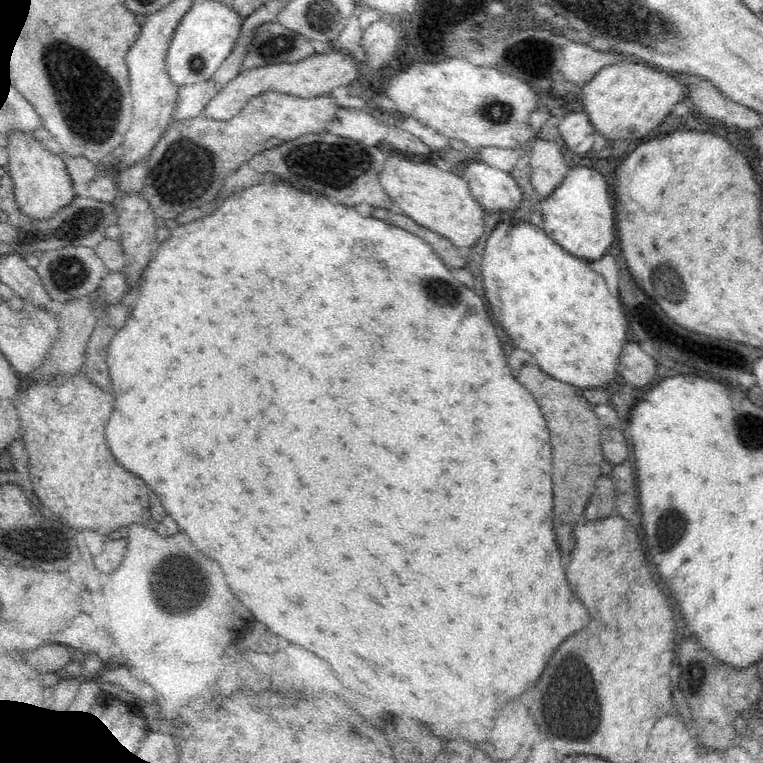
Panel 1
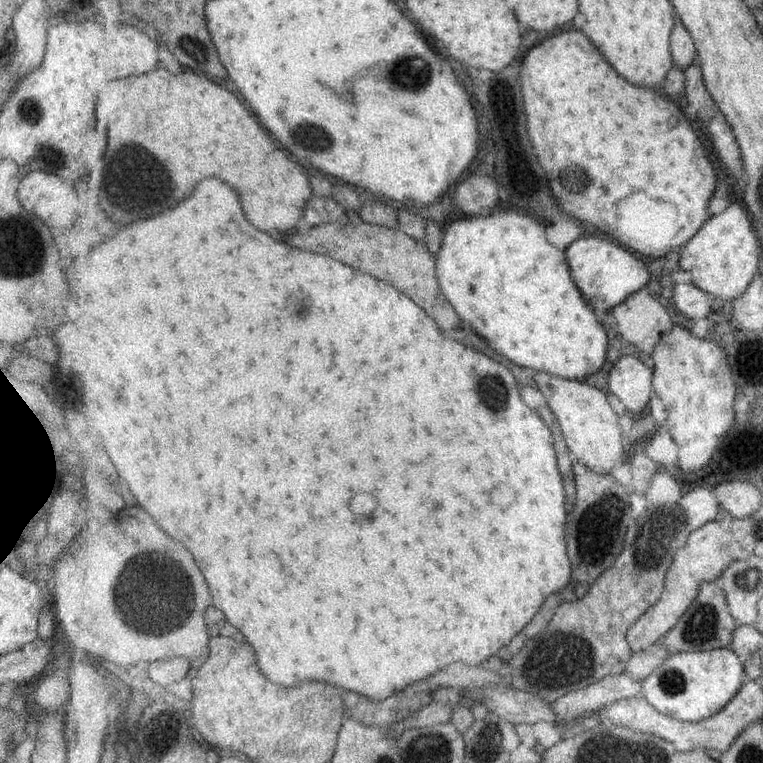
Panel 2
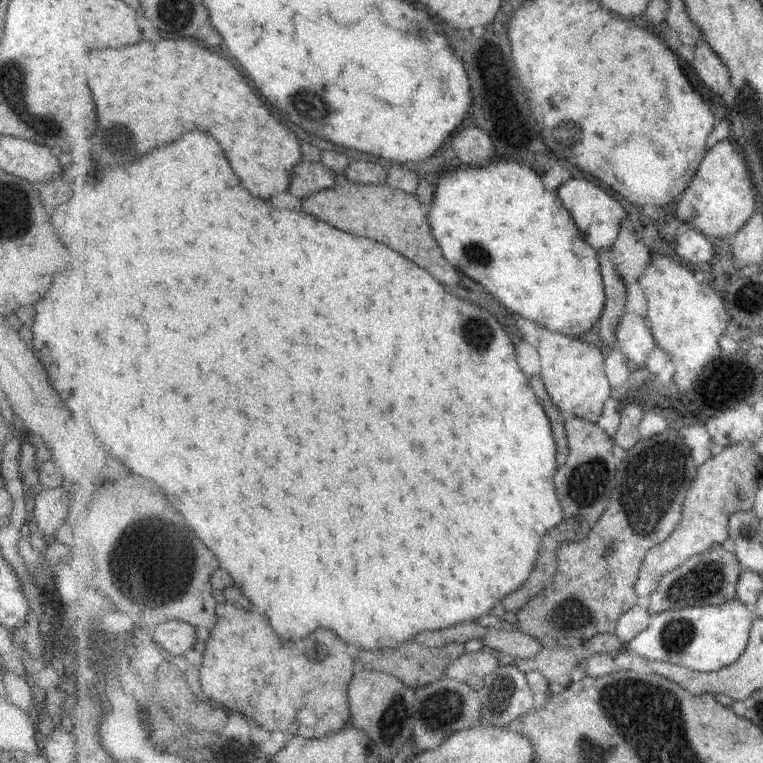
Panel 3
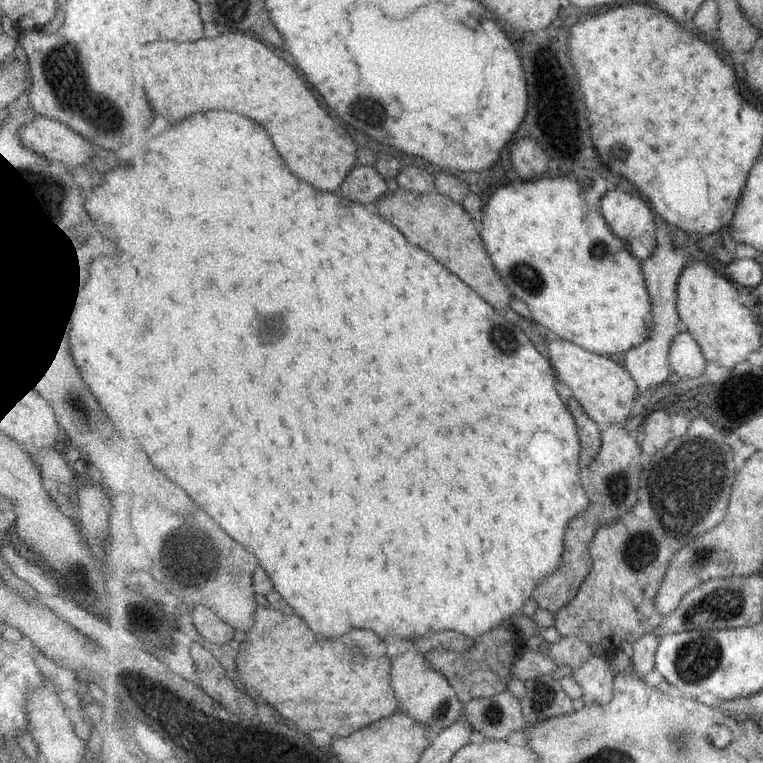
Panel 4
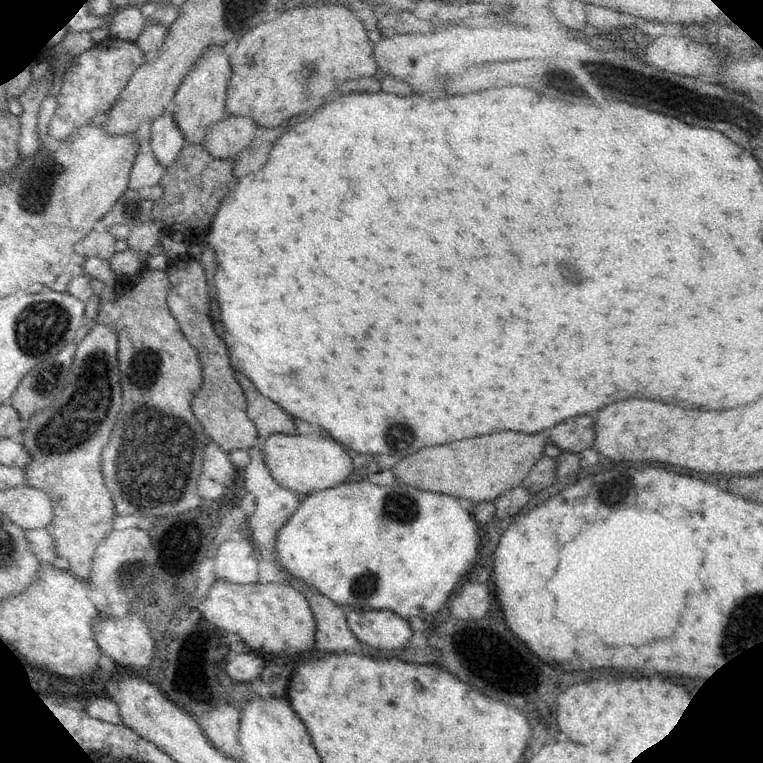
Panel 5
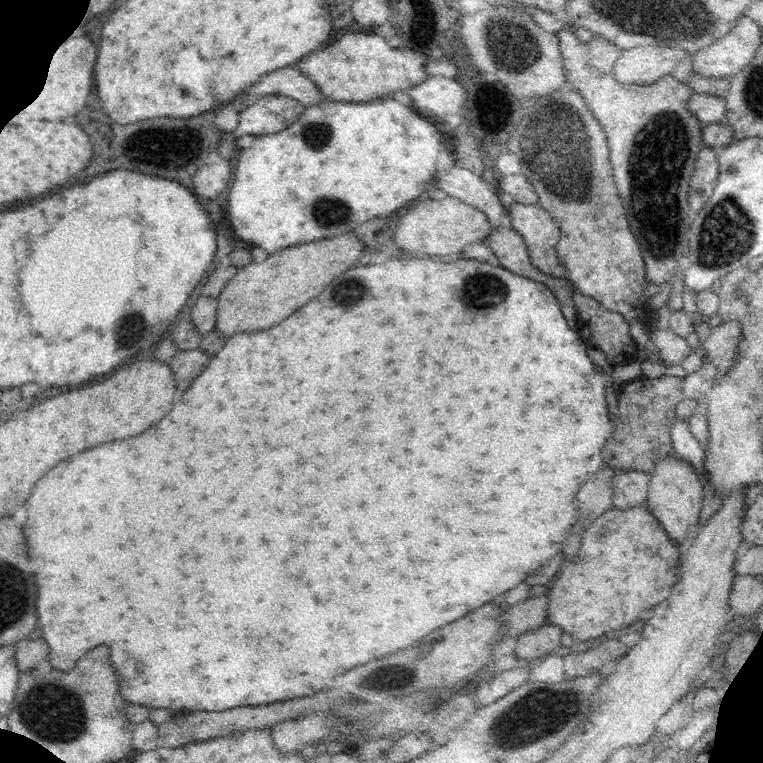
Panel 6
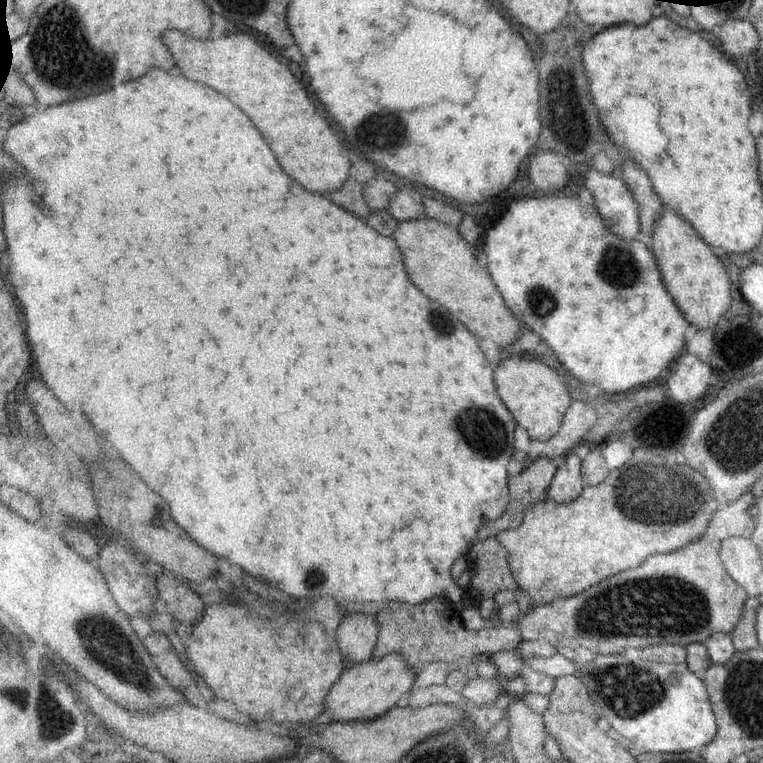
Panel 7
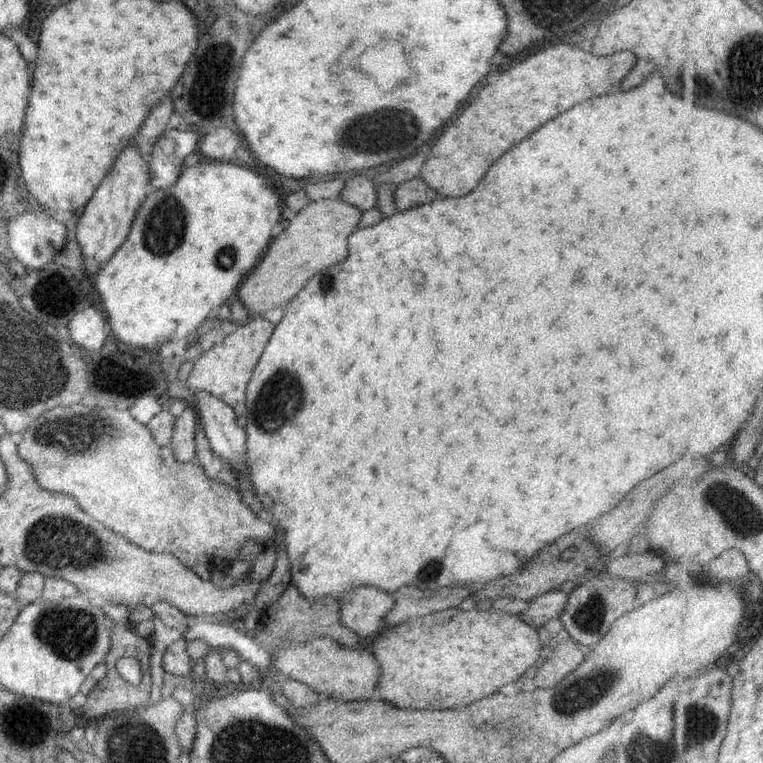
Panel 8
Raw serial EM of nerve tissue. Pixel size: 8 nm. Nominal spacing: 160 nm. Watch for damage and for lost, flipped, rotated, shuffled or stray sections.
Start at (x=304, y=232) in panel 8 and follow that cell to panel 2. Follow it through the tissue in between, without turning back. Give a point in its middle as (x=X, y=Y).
(x=393, y=256)

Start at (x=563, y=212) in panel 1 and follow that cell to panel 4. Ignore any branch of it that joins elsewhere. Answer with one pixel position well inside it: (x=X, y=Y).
(x=633, y=222)

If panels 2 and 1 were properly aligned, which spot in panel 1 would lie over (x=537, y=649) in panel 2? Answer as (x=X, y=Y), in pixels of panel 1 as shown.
(x=196, y=197)

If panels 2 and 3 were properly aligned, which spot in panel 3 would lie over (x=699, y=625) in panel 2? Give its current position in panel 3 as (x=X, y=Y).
(x=705, y=571)

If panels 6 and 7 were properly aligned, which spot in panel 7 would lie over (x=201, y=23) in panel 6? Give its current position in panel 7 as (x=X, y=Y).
(x=681, y=120)

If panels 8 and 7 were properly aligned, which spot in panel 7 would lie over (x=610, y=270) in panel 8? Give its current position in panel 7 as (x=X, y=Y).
(x=178, y=249)

